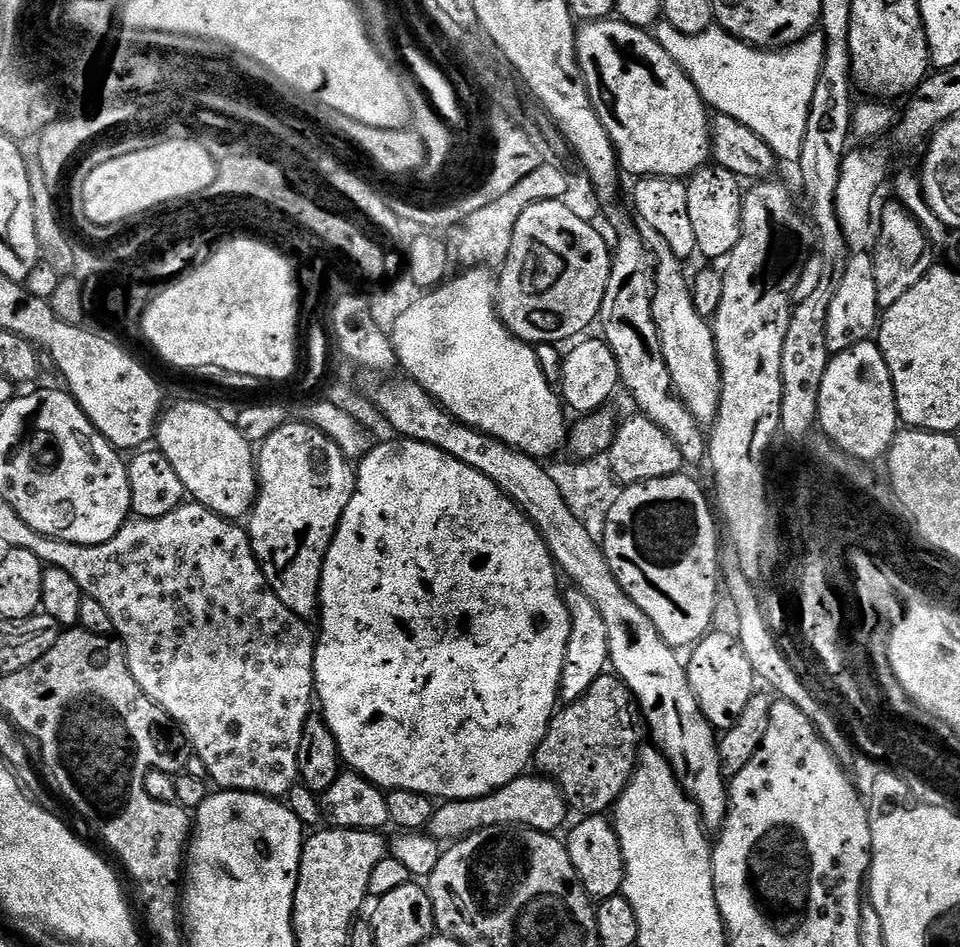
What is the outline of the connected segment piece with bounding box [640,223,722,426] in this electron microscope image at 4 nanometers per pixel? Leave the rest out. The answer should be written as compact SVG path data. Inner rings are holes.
M640 224L640 233L655 260L656 296L652 299L652 313L672 384L696 421L701 426L711 425L718 414L722 390L722 374L712 325L706 317L698 314L694 306L689 277L684 277L684 268L680 265L683 264L681 257L674 255L670 246L666 246L666 238L650 230L648 224Z

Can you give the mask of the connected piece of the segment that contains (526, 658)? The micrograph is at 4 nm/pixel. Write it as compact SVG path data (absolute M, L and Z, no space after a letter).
M407 438L392 439L396 440L388 440L385 444L378 445L377 448L376 445L369 447L363 460L359 461L358 467L355 469L356 489L350 498L350 506L346 506L346 510L340 519L338 530L332 539L330 550L324 555L324 569L322 570L322 582L320 583L320 611L318 613L320 632L318 628L316 653L314 654L314 674L316 675L315 695L318 697L318 708L322 713L322 718L328 724L328 728L334 734L336 745L340 751L341 761L351 771L366 777L377 788L381 790L391 790L394 788L398 790L414 790L418 794L431 796L440 802L447 802L449 800L477 800L516 779L517 776L521 775L527 769L524 768L527 764L529 767L530 761L535 757L536 747L539 746L540 739L546 734L548 723L552 721L552 717L558 708L558 701L560 700L562 666L566 662L566 646L570 642L570 626L572 625L570 614L568 613L567 606L564 604L562 587L560 588L559 582L556 581L556 576L558 577L556 561L553 560L546 542L540 537L540 531L528 521L524 512L497 484L490 482L490 478L486 478L486 474L478 474L478 470L474 470L474 466L466 466L466 462L462 462L458 458L454 458L450 454L438 450L434 446Z

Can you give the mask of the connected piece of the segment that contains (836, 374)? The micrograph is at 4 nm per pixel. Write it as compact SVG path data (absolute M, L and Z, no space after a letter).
M866 339L831 357L823 375L817 410L819 431L827 435L842 451L867 462L876 462L879 456L880 459L887 457L888 447L892 445L898 431L898 417L890 366L886 366L886 358L882 358L879 343Z

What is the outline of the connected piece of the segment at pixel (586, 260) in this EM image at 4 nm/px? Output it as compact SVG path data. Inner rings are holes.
M543 200L530 206L518 218L518 226L514 226L514 242L510 242L510 254L504 259L498 272L498 287L496 290L496 307L500 313L500 320L506 325L513 336L526 344L541 346L540 344L560 344L563 340L575 341L588 327L595 325L600 318L602 298L606 298L606 282L610 282L610 266L612 265L612 252L610 244L604 241L604 236L592 224L587 224L572 208L567 208L564 200Z

